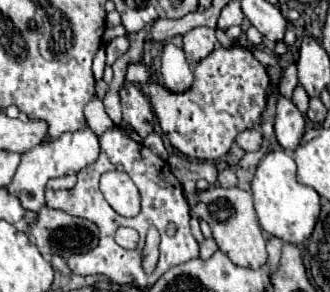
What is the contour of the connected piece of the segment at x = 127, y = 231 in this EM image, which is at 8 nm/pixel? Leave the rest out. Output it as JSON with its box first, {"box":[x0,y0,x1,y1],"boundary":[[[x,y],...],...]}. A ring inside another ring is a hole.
{"box":[116,228,138,250],"boundary":[[[120,228],[116,232],[116,242],[126,250],[134,250],[138,244],[138,232],[134,232],[132,228]]]}

